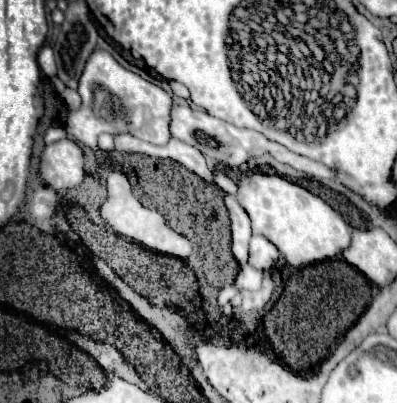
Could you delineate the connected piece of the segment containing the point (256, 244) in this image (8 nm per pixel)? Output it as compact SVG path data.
M252 236L249 244L249 263L258 268L270 268L278 262L280 252L278 248L262 236Z

